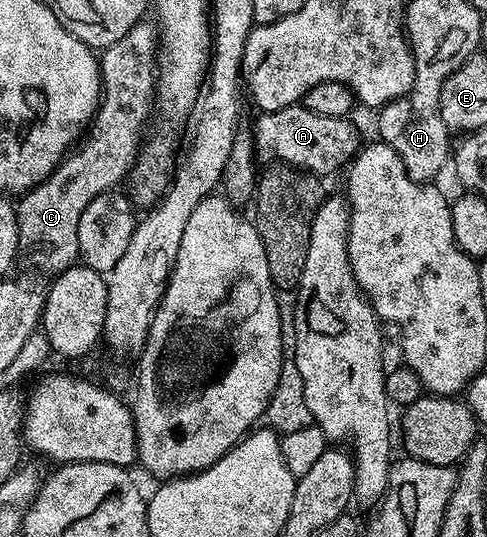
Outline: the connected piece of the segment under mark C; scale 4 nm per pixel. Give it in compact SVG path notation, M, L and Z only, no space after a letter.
M143 21L101 52L102 97L84 138L44 182L25 192L16 203L18 246L32 266L49 273L71 266L79 258L80 217L96 197L113 192L114 186L129 176L144 142L142 126L149 121L156 103L158 48L155 24Z

